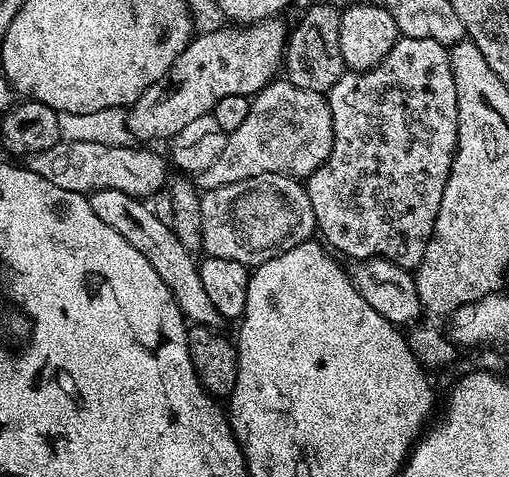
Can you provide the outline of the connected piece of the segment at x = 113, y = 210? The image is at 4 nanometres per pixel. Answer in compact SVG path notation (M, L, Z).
M99 190L88 193L88 197L91 210L99 214L99 219L107 222L111 230L123 234L126 242L131 242L131 246L135 246L135 250L139 250L139 254L143 254L143 258L147 258L151 266L155 266L155 274L159 274L159 278L167 282L167 290L171 290L174 302L190 325L217 328L222 323L219 310L211 306L203 291L203 282L199 282L199 264L194 253L187 251L183 242L175 238L170 224L159 222L159 218L155 218L152 207L144 199L123 194L123 190Z

